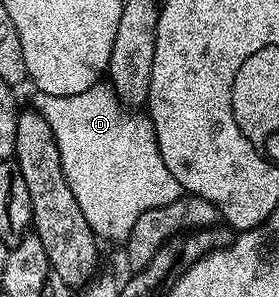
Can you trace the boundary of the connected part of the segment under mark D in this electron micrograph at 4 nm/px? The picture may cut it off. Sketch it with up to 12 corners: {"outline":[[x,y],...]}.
{"outline":[[111,85],[37,93],[97,239],[181,197]]}

